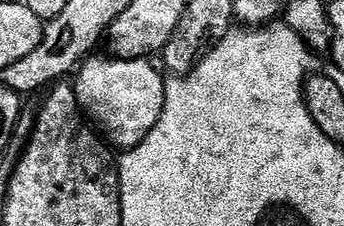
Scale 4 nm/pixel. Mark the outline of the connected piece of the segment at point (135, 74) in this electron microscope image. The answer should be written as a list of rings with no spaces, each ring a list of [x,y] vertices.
[[[110,57],[111,59],[95,58],[88,58],[78,68],[77,74],[73,79],[75,96],[84,116],[98,128],[102,138],[112,148],[130,149],[141,145],[141,141],[145,141],[145,137],[149,137],[153,125],[157,125],[157,121],[161,117],[161,109],[165,101],[165,89],[163,88],[165,82],[164,76],[159,76],[150,67],[150,62],[147,59],[120,59],[118,57]]]

